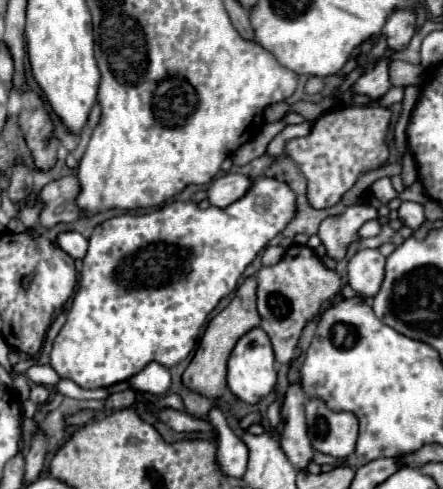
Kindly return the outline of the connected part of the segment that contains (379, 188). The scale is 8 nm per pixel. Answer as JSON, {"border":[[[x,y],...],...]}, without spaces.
{"border":[[[380,178],[380,180],[376,180],[376,182],[370,186],[370,192],[372,192],[382,204],[388,204],[392,198],[398,196],[396,190],[392,188],[392,184],[390,184],[390,178]]]}

